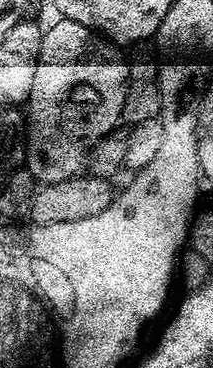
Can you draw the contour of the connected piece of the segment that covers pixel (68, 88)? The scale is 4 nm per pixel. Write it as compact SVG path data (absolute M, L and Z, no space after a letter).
M58 19L51 29L45 30L36 79L32 79L32 91L28 98L28 168L39 183L51 185L79 176L88 165L88 145L86 147L82 141L95 143L119 124L126 98L128 69L118 61L105 61L89 53L86 48L90 45L90 37L91 30L65 19Z

